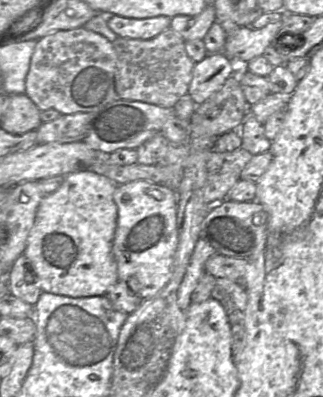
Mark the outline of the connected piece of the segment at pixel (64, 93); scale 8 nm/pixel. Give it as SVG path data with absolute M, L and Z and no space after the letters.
M84 27L58 31L37 41L26 76L25 94L40 111L55 109L60 114L94 113L118 99L116 93L117 58L113 44Z

